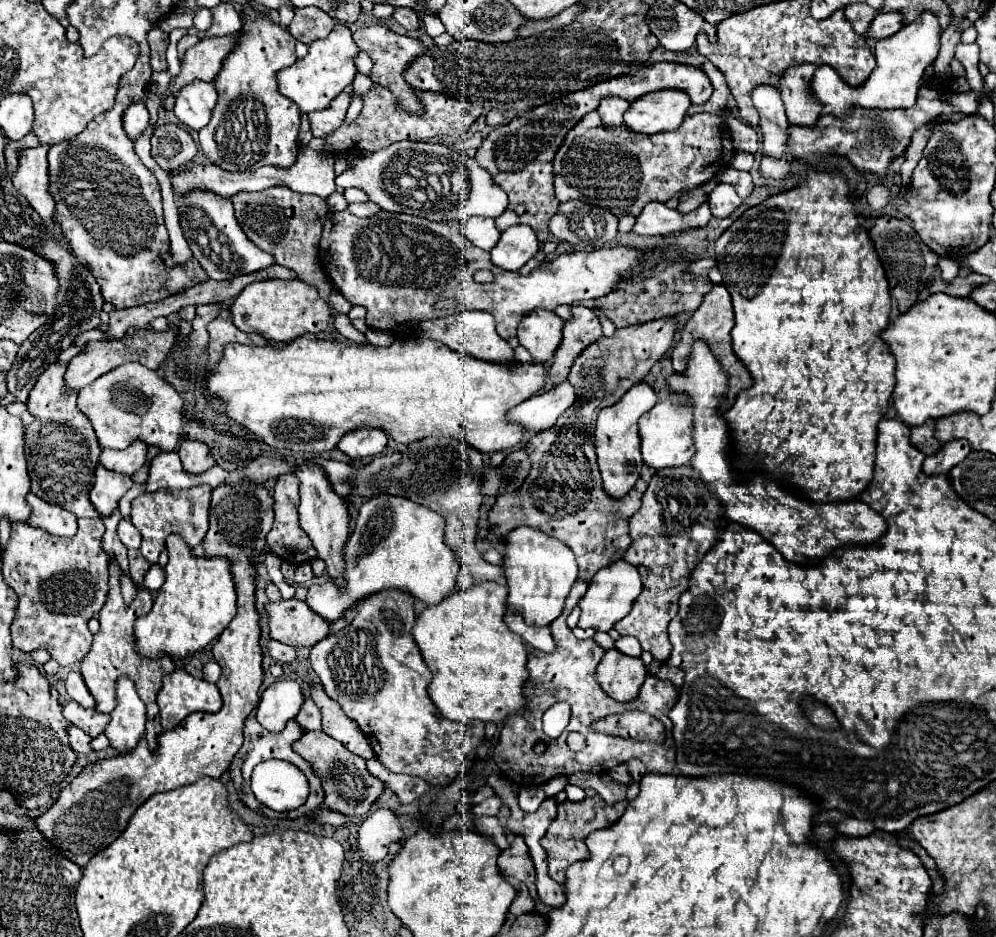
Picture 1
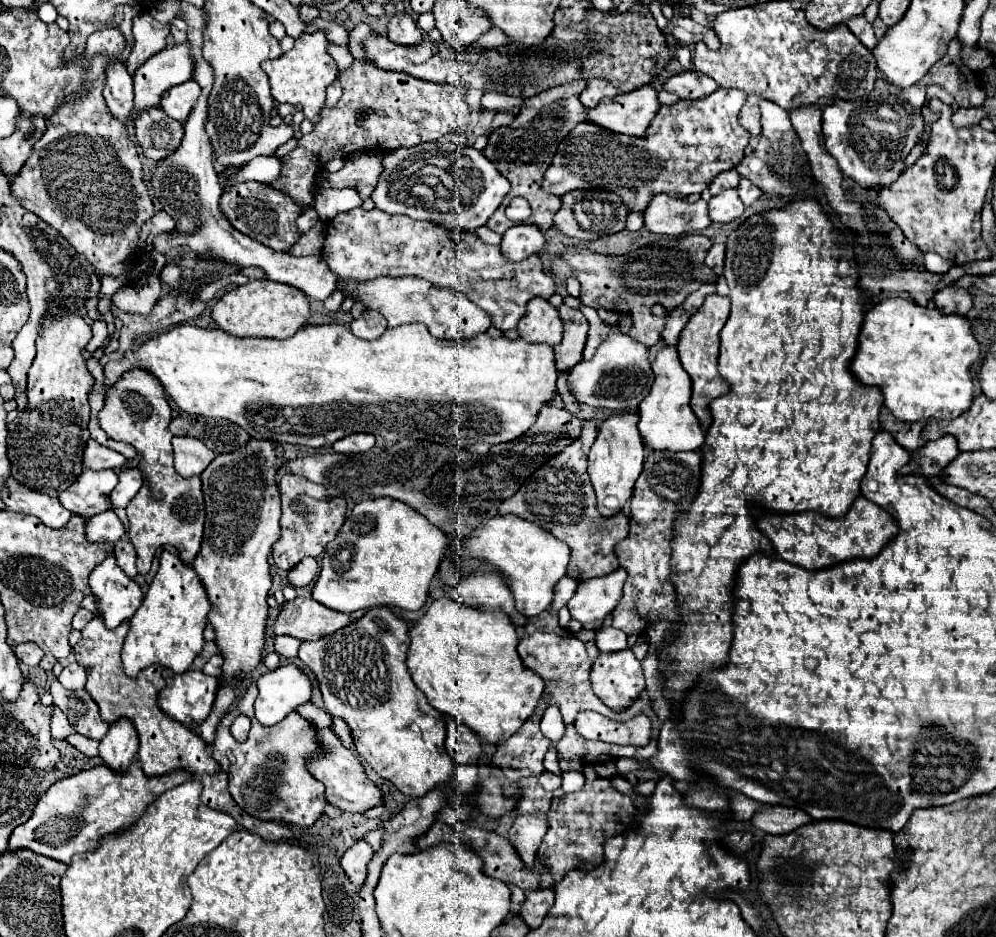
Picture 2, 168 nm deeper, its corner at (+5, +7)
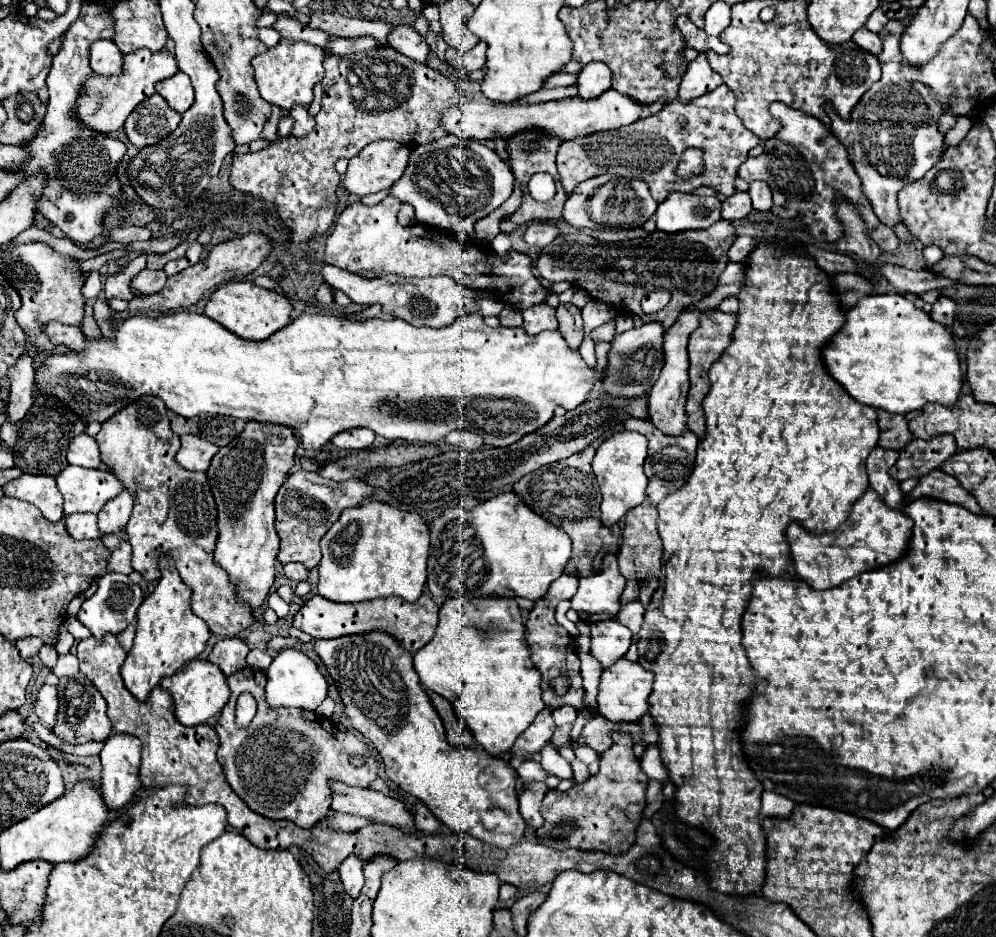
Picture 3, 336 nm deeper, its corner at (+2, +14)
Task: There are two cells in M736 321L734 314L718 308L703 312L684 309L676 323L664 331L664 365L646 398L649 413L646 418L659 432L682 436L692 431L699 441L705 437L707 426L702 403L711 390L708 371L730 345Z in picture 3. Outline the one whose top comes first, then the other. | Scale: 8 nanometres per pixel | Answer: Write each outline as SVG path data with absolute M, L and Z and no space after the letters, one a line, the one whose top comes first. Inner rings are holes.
M712 308L711 311L703 311L701 313L698 328L689 336L687 353L689 357L690 388L686 403L686 413L688 414L689 431L692 431L699 441L702 441L705 437L707 428L702 403L711 390L708 371L712 367L712 364L718 360L722 352L724 352L724 349L730 345L736 321L737 318L734 314L728 314L718 310L718 308Z
M684 309L676 323L670 329L664 331L663 335L663 359L664 365L660 371L658 380L651 390L648 391L648 416L654 427L659 432L670 436L682 436L689 432L689 420L686 413L686 403L690 388L689 377L689 357L687 353L687 345L689 336L698 328L699 316L701 311L688 311Z

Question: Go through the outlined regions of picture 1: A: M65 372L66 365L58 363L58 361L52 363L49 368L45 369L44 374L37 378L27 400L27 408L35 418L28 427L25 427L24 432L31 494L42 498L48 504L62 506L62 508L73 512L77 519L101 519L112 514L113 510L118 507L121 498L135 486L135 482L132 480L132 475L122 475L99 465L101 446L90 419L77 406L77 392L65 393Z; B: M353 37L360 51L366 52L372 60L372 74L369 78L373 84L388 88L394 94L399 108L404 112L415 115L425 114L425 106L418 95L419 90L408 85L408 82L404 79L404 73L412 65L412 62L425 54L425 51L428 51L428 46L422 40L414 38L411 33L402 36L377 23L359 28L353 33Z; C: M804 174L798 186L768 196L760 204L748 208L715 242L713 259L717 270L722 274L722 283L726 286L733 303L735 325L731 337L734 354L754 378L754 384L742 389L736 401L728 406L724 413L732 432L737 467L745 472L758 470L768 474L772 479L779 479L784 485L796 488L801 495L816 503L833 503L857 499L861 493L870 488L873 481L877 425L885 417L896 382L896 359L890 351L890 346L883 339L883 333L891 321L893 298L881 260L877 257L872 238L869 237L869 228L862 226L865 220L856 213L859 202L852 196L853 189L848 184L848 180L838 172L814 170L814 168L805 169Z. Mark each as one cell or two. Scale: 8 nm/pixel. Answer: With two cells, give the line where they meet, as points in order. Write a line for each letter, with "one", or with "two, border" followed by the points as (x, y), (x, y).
A: two, border (98, 464), (94, 470), (92, 487), (88, 491), (88, 500), (102, 517)
B: one
C: one

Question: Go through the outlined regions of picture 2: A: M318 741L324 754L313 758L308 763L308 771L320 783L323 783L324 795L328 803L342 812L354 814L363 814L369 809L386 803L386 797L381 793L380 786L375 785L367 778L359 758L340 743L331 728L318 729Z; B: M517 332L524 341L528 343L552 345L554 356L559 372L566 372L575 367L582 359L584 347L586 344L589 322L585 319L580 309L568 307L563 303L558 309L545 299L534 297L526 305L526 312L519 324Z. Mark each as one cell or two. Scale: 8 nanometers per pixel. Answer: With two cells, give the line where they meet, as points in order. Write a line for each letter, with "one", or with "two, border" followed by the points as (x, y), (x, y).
A: one
B: two, border (557, 309), (558, 317), (562, 322), (562, 335), (560, 341), (553, 346)

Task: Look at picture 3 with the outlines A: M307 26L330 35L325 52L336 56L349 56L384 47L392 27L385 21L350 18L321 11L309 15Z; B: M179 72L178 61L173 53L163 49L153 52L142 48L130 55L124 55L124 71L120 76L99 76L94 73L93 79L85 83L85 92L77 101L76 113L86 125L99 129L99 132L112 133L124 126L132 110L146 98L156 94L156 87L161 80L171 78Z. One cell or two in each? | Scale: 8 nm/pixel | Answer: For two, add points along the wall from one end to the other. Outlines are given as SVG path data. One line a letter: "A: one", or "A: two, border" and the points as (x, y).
A: two, border (330, 36), (355, 37), (358, 35), (369, 35), (384, 45)
B: one

